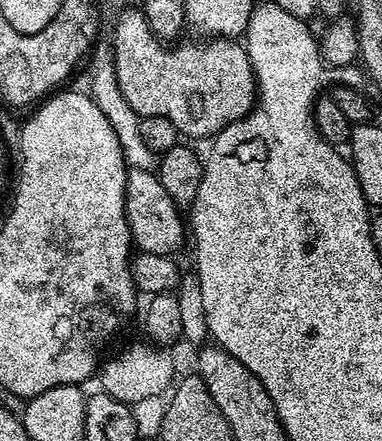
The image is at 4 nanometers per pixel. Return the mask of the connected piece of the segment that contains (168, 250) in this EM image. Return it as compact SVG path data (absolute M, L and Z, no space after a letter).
M129 168L124 192L124 214L128 220L128 229L132 233L132 245L139 252L150 255L176 255L186 241L186 221L180 218L181 206L166 195L159 176L147 169Z

